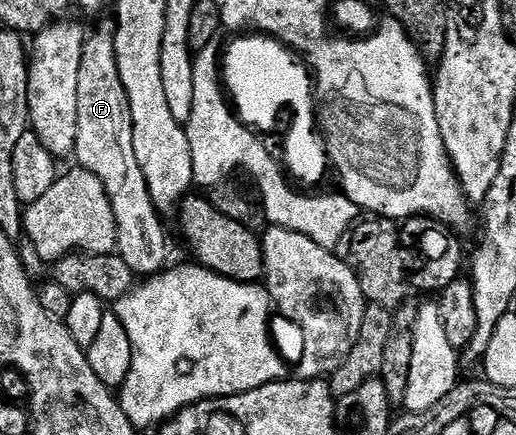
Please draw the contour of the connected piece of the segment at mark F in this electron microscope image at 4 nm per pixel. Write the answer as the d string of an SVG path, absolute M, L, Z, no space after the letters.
M113 20L102 21L98 30L91 32L86 38L84 55L80 59L80 79L76 82L76 143L73 156L78 157L77 164L92 171L96 179L104 183L104 191L108 191L112 215L116 215L118 256L124 259L124 263L128 263L128 267L132 267L134 274L153 275L167 268L170 245L166 242L166 229L162 226L163 214L152 203L152 195L148 195L148 183L144 183L144 171L140 171L140 163L136 163L136 147L132 147L132 107L128 104L128 91L124 91L124 83L120 83L114 27Z

